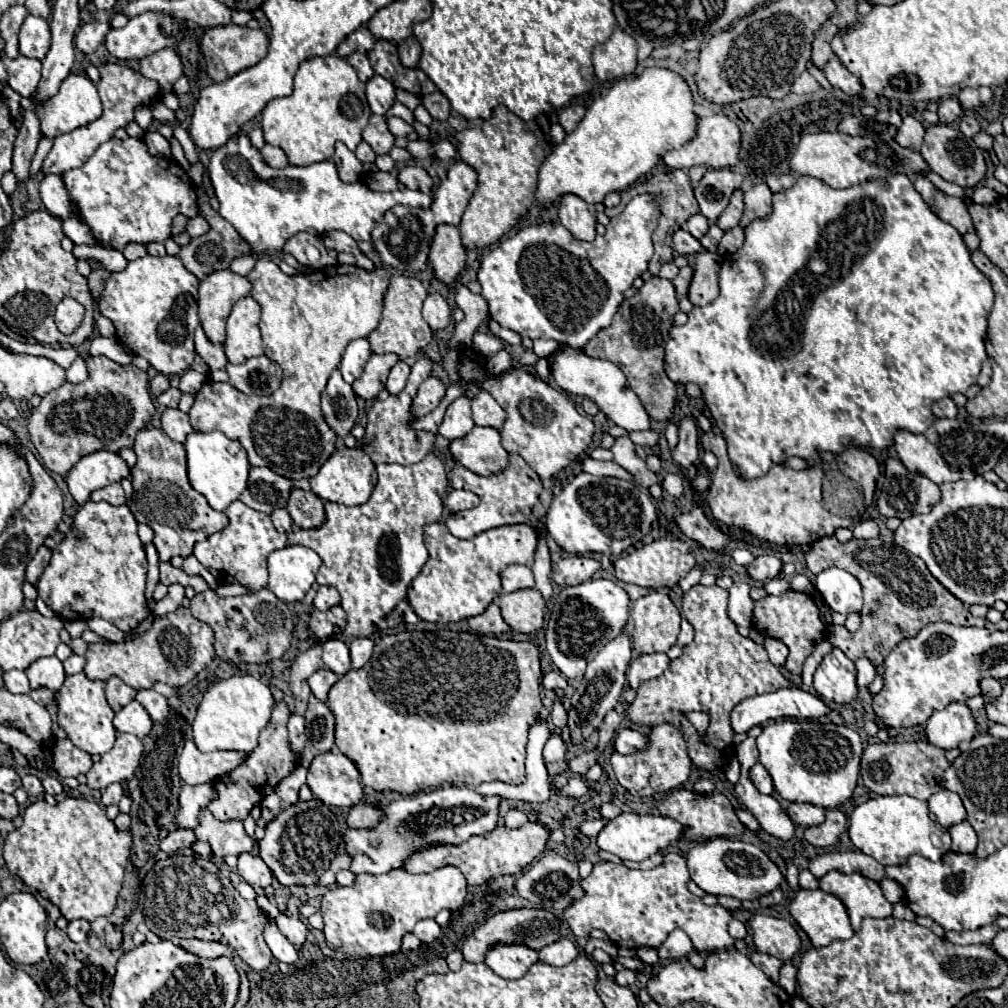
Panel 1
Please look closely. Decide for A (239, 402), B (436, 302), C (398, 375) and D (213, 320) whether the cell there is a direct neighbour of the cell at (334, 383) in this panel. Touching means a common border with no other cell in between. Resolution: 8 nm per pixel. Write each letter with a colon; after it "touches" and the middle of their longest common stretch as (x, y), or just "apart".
A: touches (321, 410)
B: apart
C: apart
D: apart

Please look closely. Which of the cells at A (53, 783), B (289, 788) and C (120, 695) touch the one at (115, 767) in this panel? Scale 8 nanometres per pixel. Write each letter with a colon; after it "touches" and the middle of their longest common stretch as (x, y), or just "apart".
A: apart
B: apart
C: apart

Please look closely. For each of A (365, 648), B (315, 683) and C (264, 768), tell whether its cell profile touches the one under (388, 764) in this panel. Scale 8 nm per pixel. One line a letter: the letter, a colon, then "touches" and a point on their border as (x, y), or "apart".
A: touches (369, 659)
B: touches (330, 689)
C: apart

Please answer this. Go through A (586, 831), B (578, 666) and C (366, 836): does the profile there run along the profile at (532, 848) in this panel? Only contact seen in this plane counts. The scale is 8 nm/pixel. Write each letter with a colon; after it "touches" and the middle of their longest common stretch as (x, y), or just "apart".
A: apart
B: apart
C: touches (451, 845)

